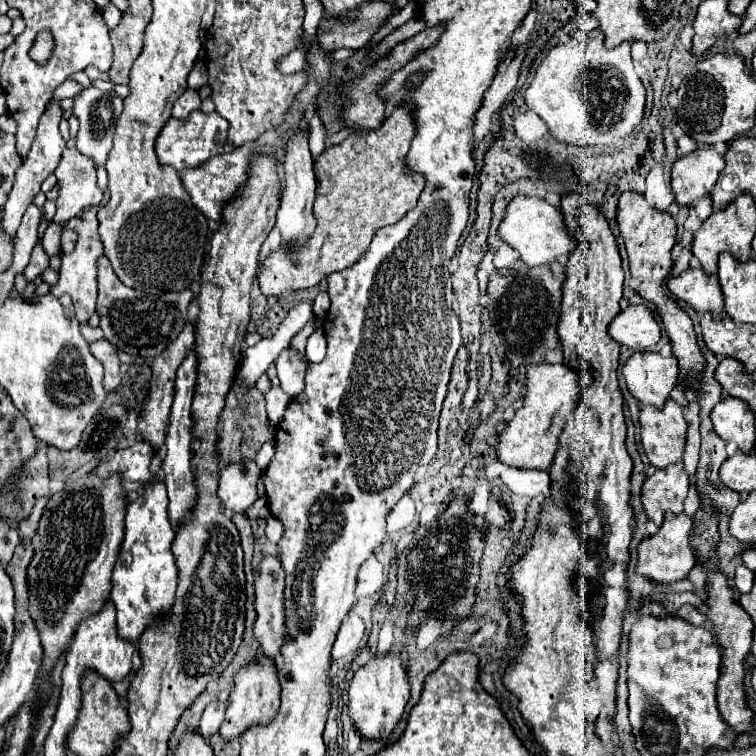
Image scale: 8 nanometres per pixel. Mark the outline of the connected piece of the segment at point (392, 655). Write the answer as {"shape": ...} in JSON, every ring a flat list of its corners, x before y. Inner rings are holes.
{"shape":[[389,650,385,656,373,656,365,666,361,666,355,672,355,676,349,684,349,716,351,716,355,728,361,732,363,738,389,738,389,734,397,726,407,702,409,702,407,668,405,668,401,656,393,650]]}

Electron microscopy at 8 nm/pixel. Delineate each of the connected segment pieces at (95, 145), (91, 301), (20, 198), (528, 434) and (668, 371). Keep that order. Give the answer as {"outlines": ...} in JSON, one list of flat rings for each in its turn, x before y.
{"outlines":[[[89,86,87,90,83,90,77,98,75,98,75,106,73,106,73,112,79,120,79,134,77,134,77,150,83,154,83,156,89,156,95,160,97,166,105,164,107,160,107,154,111,150,111,142,113,142,113,134,115,134,115,124,117,124,117,118,121,116,123,112,123,98,117,96,115,90,111,92,101,92,93,86]],[[99,204,89,208,81,218,75,218,71,228,79,234,79,240,77,240,77,246,71,254,65,254,61,256,61,268,59,268,59,282,51,288,51,292,55,296,63,296,63,294,69,294,73,298,73,304,75,304,75,314,77,314,77,320,79,322,87,322,91,318,91,314,95,312,95,300,97,300,97,260,99,256,103,256,103,244,99,240,99,232,97,232,97,212,99,212]],[[51,100,39,120,39,128,37,128,37,136,35,136,35,142,29,150,29,154,23,158,23,163,19,172,15,172,15,184,13,184,13,190,9,194,9,200,5,204,5,210,3,210,3,232,7,236,15,236,19,224,21,224,21,218,27,210,27,206,33,202,34,197,41,191,41,185,44,180,53,173,53,170,57,168,59,160,61,160,61,152,65,150,65,140,59,132,59,122,63,120,63,110,61,110,61,102,59,100]],[[543,362,531,364,531,368,527,368,525,386,527,392,523,396,523,406,515,412,513,420,509,420,505,430,499,434,499,444,495,446,495,452,503,464,515,468,547,470,551,468,557,452,559,436,565,424,565,414,577,408,579,396,585,388,585,378,563,364]],[[635,352,621,372,639,404,663,408,669,392,677,386,679,364,675,356,663,358,659,352]]]}

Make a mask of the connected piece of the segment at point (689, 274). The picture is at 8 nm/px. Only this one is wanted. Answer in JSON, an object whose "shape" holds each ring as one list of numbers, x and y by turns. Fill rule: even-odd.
{"shape":[[689,268,683,274,669,278,667,288,675,298,683,300,697,312,709,312,713,316,723,314,723,294,715,274,707,276,701,268]]}

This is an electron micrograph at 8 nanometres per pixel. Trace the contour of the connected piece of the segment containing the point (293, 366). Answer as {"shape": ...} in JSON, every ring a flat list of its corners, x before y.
{"shape":[[285,348,277,358,277,376,281,380,281,388,291,396,299,396,305,388,305,364,293,348]]}

